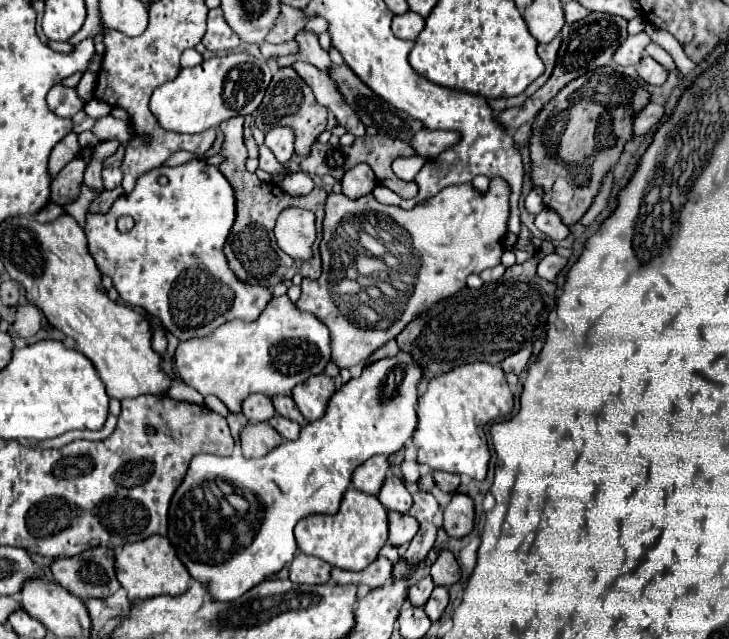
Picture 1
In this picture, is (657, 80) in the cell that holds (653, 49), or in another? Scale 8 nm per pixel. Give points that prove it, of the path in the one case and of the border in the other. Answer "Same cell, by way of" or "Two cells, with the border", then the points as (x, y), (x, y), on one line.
Two cells, with the border (645, 53), (648, 53), (656, 62), (665, 66), (666, 70), (669, 71)

